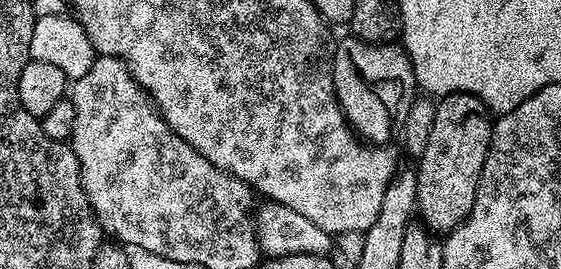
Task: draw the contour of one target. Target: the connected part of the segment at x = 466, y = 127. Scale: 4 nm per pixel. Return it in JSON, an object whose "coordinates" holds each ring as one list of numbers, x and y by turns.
{"coordinates":[[452,92,436,109,427,148,419,157,421,168,416,169,416,211,430,232,448,234,465,222,475,206,481,171,493,140,494,121,485,103,466,92]]}

